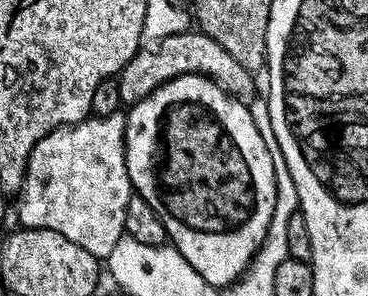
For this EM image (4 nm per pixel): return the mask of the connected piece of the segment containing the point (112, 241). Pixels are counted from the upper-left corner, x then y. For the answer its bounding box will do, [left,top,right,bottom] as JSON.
[17,113,133,259]

